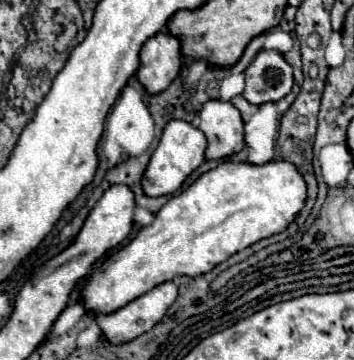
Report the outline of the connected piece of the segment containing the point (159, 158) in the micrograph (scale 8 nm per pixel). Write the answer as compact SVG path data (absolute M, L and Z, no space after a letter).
M170 121L164 127L162 139L156 147L156 151L152 153L152 159L142 175L142 189L148 197L160 197L160 195L172 195L176 193L184 179L200 165L204 163L204 149L206 149L206 137L204 133L194 127L192 123L186 121Z

